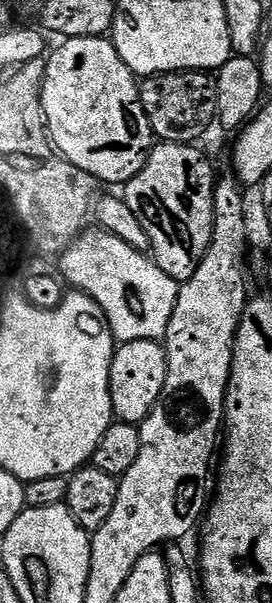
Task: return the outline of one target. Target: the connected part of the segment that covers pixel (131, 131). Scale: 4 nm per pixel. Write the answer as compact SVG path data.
M108 37L66 38L62 46L48 55L43 80L43 112L49 137L61 157L75 168L87 172L98 183L110 182L117 188L130 182L149 161L149 151L155 145L153 129L143 112L138 79L123 64L119 52Z

